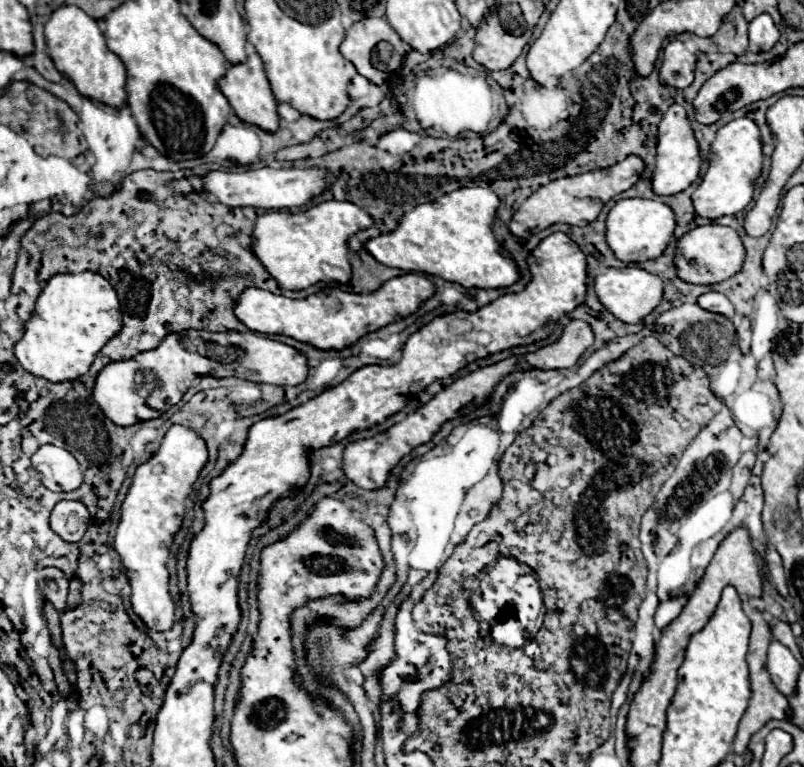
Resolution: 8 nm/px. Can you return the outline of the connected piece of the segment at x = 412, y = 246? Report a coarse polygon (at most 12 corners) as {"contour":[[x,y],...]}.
{"contour":[[461,187],[363,249],[463,287],[519,279],[491,225],[499,197]]}

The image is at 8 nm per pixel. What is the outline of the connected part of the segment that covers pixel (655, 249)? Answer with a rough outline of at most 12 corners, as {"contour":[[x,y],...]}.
{"contour":[[619,199],[605,241],[625,263],[659,257],[675,215],[651,199]]}

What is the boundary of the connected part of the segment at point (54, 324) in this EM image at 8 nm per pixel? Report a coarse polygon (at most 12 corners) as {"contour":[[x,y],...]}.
{"contour":[[93,271],[53,275],[15,357],[47,381],[85,375],[121,329]]}

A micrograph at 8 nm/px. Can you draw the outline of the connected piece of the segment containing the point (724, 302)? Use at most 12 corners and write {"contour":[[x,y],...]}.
{"contour":[[715,291],[701,295],[701,307],[735,317],[733,305],[723,293]]}

